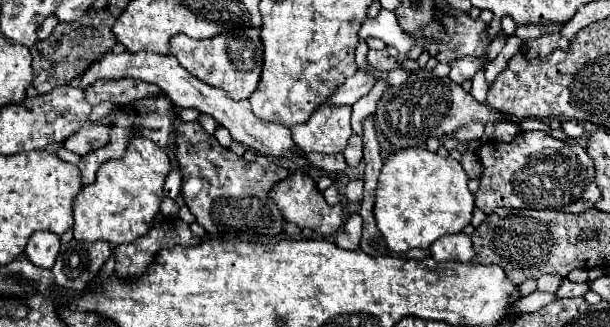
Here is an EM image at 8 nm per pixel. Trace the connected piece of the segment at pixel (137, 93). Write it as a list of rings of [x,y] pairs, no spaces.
[[[116,79],[116,81],[96,81],[86,89],[88,103],[98,105],[102,101],[114,101],[118,105],[132,105],[148,97],[164,95],[156,85],[148,85],[138,79]]]

